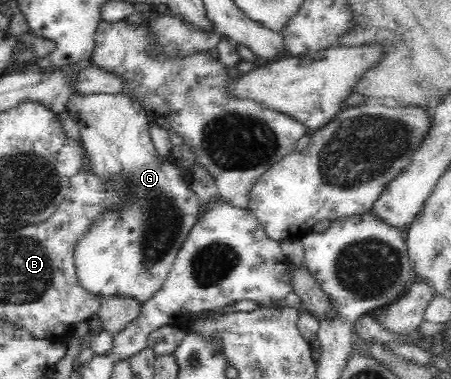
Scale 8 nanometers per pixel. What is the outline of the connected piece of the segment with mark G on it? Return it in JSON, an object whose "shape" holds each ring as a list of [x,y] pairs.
{"shape":[[[71,94],[65,110],[77,121],[87,170],[100,178],[115,178],[116,187],[121,187],[121,192],[127,196],[119,215],[106,213],[92,223],[78,241],[74,258],[79,281],[91,296],[98,296],[100,300],[105,297],[128,297],[142,306],[166,280],[182,242],[201,217],[202,204],[190,184],[180,178],[175,159],[170,156],[170,160],[166,161],[154,150],[148,115],[138,101],[126,94]]]}

